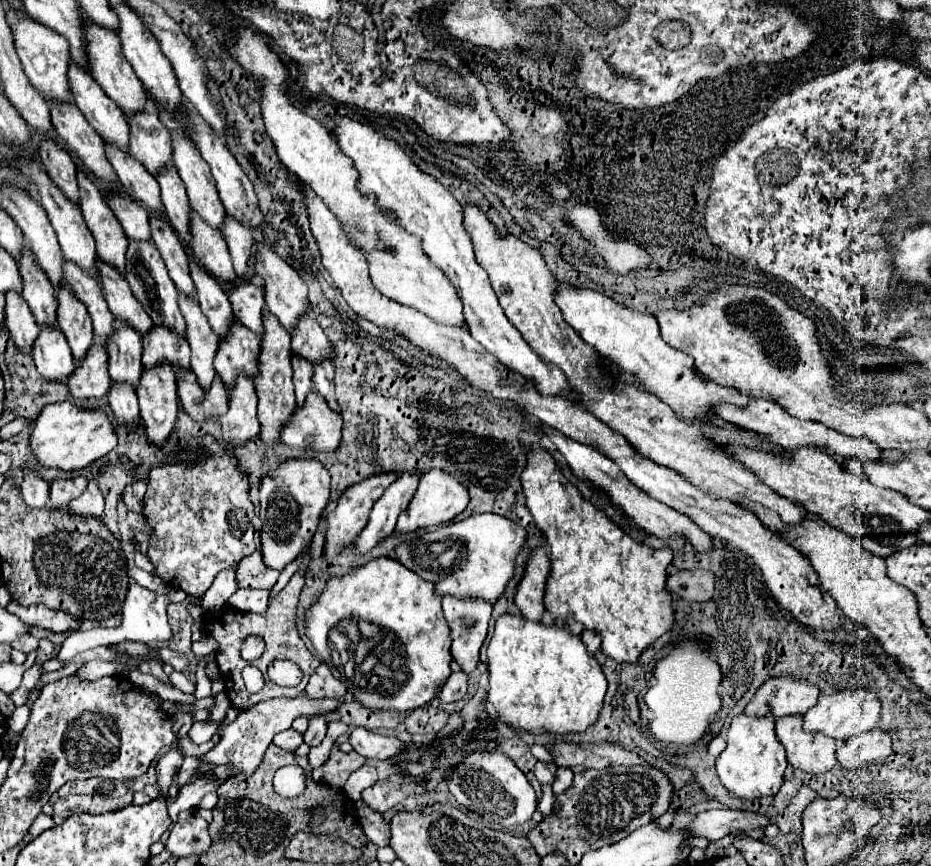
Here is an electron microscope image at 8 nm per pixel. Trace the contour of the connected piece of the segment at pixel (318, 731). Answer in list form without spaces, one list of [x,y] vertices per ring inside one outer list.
[[[314,715],[314,719],[310,719],[308,731],[304,733],[304,743],[308,743],[310,747],[320,745],[322,739],[326,737],[326,729],[328,729],[328,723],[326,723],[324,715]]]

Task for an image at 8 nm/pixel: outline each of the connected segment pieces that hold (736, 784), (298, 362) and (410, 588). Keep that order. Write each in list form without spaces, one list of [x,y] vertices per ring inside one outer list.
[[[742,713],[732,719],[732,725],[728,729],[728,745],[716,759],[716,771],[720,783],[726,787],[730,795],[746,801],[754,801],[760,797],[774,797],[782,787],[786,767],[788,767],[786,751],[782,743],[776,739],[772,715],[758,719]]]
[[[292,355],[292,367],[294,367],[294,387],[296,387],[296,401],[298,401],[298,407],[302,407],[306,395],[314,389],[314,383],[312,383],[312,375],[314,375],[314,369],[312,369],[312,363]]]
[[[380,557],[364,567],[352,569],[342,579],[330,579],[318,603],[306,611],[306,635],[320,655],[330,655],[328,633],[344,619],[362,619],[378,625],[394,637],[394,651],[382,647],[380,661],[368,677],[368,699],[360,701],[370,705],[370,711],[400,711],[412,713],[414,709],[430,705],[440,687],[452,675],[450,663],[450,629],[442,615],[442,599],[434,593],[434,585],[422,581],[416,573],[402,567],[392,557]]]

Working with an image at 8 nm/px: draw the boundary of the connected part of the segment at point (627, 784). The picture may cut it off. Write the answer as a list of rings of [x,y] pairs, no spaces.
[[[610,767],[604,771],[586,769],[574,775],[572,789],[560,795],[560,811],[576,811],[576,821],[580,827],[580,837],[590,843],[592,849],[604,847],[606,843],[616,843],[618,839],[630,835],[634,829],[654,821],[664,815],[670,805],[672,783],[666,775],[652,767]]]

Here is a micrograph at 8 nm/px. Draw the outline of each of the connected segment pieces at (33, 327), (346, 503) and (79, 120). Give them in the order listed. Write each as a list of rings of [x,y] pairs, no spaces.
[[[6,293],[6,329],[18,351],[32,355],[34,339],[38,337],[40,325],[30,313],[26,301],[18,293]]]
[[[382,473],[382,475],[374,475],[362,483],[356,483],[354,487],[350,487],[338,501],[336,509],[326,517],[326,539],[324,539],[324,555],[326,559],[336,557],[344,547],[352,545],[354,539],[360,535],[360,531],[366,527],[368,523],[368,513],[372,511],[372,505],[384,495],[384,491],[390,487],[390,483],[396,481],[396,473]]]
[[[50,103],[50,113],[58,137],[82,161],[82,165],[96,179],[110,179],[116,185],[118,175],[114,175],[114,169],[110,167],[110,161],[104,155],[106,153],[104,141],[90,127],[90,123],[86,123],[78,107],[66,103]]]

